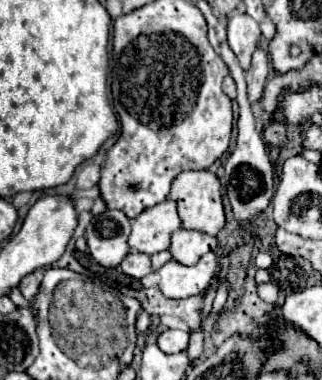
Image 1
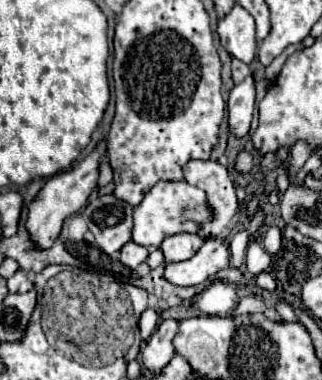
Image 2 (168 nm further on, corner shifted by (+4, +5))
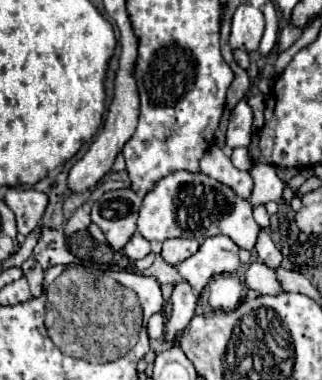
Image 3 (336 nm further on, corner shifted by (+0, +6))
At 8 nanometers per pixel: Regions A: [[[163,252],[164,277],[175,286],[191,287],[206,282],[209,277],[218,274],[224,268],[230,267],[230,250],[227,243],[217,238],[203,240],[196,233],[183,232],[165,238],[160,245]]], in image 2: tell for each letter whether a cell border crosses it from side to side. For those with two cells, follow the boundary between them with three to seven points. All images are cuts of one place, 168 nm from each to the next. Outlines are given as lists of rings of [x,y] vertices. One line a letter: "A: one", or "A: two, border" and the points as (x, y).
A: two, border (204, 241), (191, 257), (183, 261), (165, 263)

